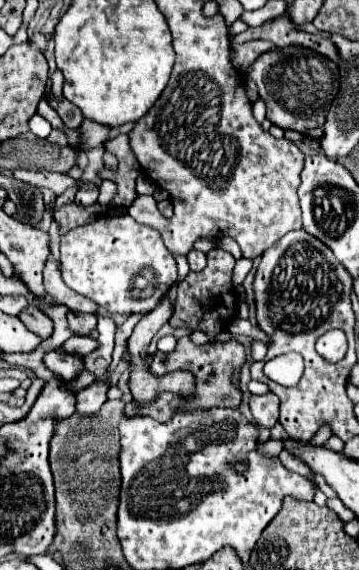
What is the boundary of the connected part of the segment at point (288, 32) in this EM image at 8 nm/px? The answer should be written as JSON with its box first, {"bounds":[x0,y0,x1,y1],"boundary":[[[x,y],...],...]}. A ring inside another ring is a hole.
{"bounds":[231,16,339,62],"boundary":[[[283,16],[267,20],[265,24],[257,26],[257,28],[249,28],[237,36],[231,36],[231,44],[235,44],[235,46],[245,44],[249,40],[269,40],[277,48],[305,46],[305,48],[313,48],[315,52],[339,62],[339,54],[329,38],[321,38],[319,34],[307,34],[303,30],[295,30],[295,26]]]}

